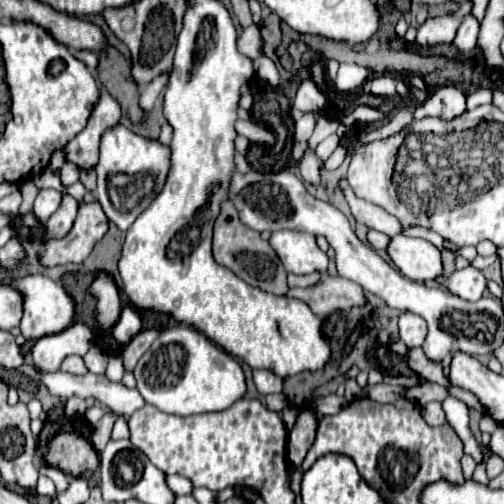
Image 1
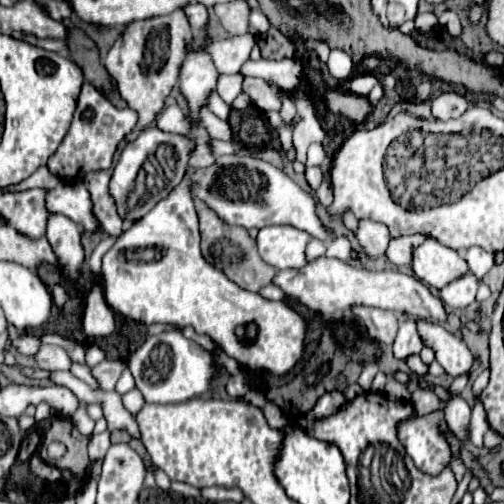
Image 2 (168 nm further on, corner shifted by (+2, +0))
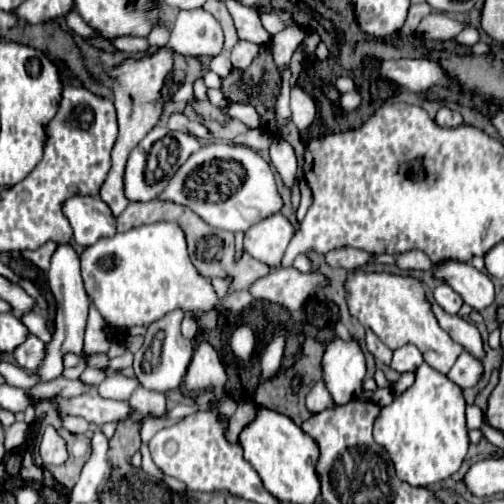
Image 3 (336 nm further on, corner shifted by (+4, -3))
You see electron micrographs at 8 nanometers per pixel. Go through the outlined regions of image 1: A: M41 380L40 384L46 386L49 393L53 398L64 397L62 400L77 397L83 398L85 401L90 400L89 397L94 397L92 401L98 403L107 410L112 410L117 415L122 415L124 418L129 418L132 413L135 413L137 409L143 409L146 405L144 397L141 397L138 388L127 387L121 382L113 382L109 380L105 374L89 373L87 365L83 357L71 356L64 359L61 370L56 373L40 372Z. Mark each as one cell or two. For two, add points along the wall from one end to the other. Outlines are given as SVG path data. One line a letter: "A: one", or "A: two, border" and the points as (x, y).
A: two, border (60, 370), (73, 375), (82, 375), (88, 372)

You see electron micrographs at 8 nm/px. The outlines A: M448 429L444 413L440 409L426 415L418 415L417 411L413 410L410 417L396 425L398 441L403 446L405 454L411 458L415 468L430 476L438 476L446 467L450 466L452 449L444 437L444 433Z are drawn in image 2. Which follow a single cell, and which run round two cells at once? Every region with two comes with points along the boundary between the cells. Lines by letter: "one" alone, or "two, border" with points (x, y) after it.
A: one

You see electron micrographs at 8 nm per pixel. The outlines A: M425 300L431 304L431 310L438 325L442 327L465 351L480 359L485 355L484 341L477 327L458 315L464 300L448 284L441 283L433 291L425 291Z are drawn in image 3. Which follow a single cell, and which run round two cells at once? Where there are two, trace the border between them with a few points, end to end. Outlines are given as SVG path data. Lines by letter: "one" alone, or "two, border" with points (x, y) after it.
A: two, border (433, 291), (432, 297), (435, 301), (446, 312), (457, 315)

